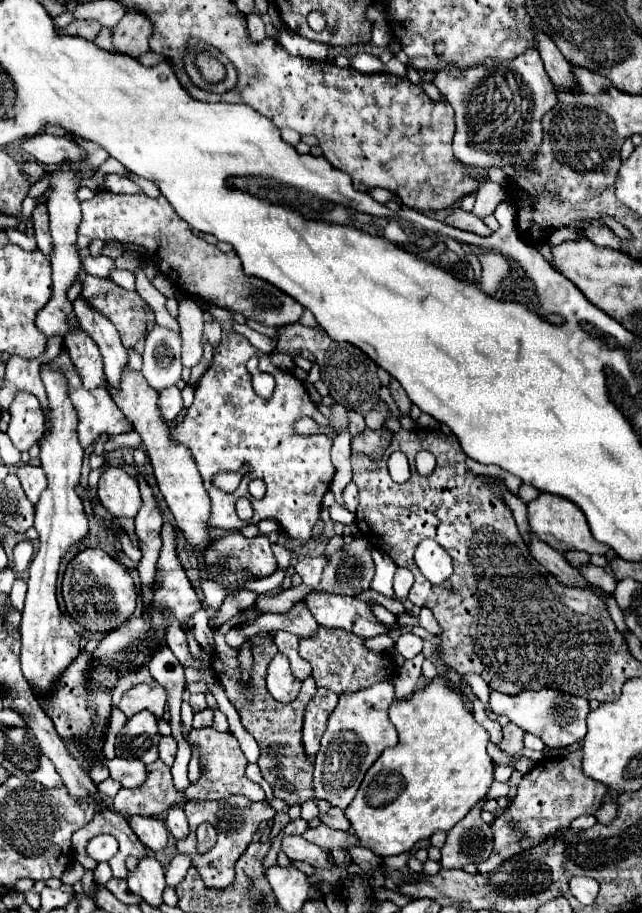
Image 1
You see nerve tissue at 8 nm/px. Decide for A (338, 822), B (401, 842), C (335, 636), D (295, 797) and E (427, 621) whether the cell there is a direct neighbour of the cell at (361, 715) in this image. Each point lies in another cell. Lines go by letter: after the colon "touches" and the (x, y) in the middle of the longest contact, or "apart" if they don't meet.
A: touches (338, 806)
B: touches (381, 754)
C: touches (366, 687)
D: touches (312, 778)
E: apart

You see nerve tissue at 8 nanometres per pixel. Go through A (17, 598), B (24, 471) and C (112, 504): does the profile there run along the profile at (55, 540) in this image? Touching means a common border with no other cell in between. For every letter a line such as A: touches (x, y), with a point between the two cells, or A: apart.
A: touches (25, 595)
B: touches (46, 485)
C: apart

